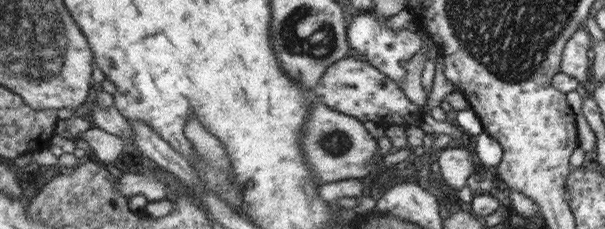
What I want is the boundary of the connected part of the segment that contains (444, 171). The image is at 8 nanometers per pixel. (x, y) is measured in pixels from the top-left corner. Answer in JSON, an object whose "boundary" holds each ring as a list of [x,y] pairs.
{"boundary":[[[472,146],[445,148],[437,158],[438,172],[441,178],[457,192],[467,188],[466,180],[472,174]]]}

